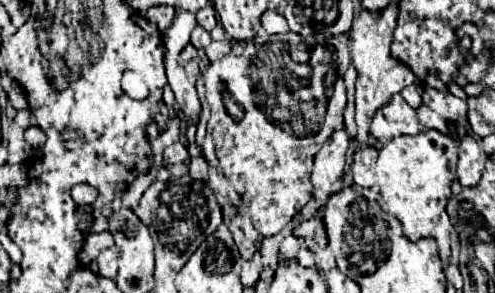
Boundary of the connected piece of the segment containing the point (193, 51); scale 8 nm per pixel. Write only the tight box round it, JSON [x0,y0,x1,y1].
[179,34,198,72]

